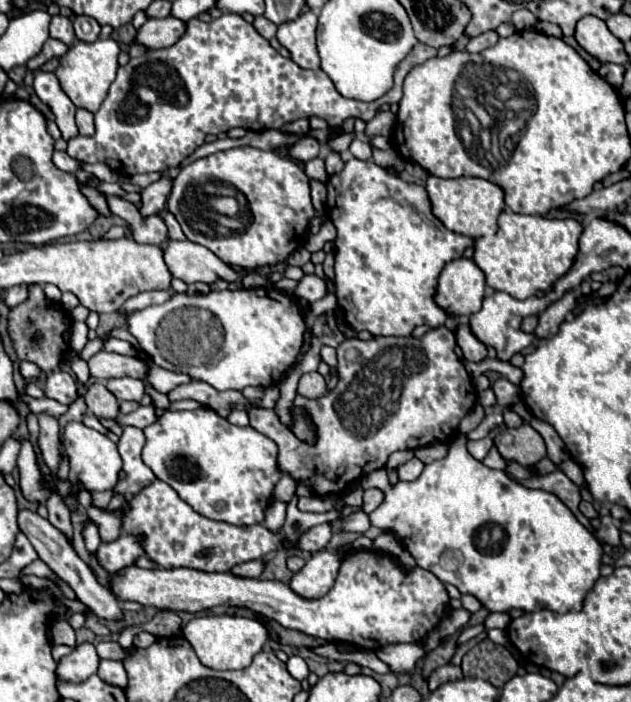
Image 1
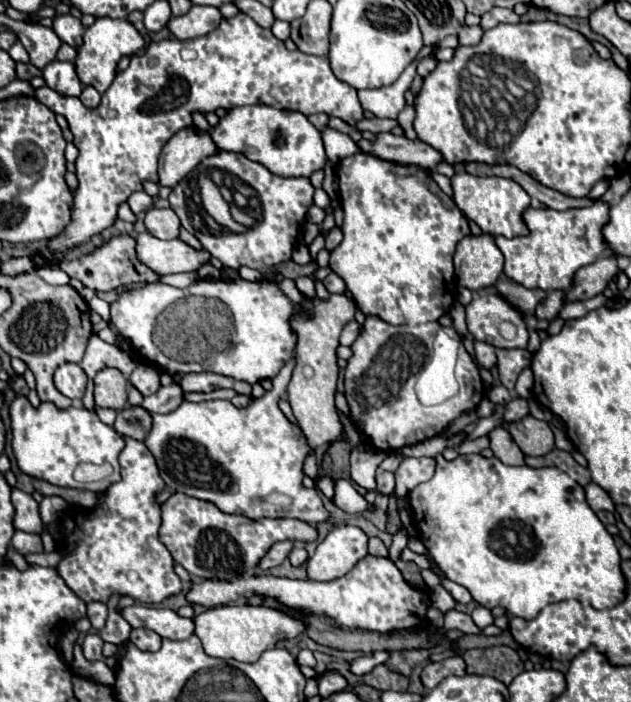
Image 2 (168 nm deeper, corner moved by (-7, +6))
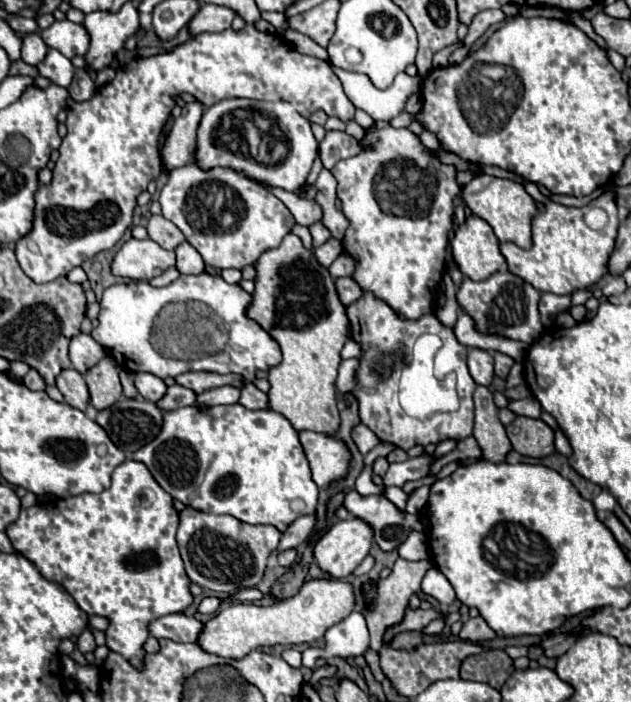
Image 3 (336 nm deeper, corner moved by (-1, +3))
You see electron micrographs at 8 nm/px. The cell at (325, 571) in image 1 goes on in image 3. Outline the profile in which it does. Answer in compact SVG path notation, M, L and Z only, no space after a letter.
M362 519L334 523L316 543L314 559L330 579L346 579L368 555L372 529Z

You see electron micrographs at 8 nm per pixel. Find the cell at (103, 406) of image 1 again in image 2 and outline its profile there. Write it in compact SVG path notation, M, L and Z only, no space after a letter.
M104 368L94 378L94 402L100 408L120 410L126 404L126 376L116 368Z

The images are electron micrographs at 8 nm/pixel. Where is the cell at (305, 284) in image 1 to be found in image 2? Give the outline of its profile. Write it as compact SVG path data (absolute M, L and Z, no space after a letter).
M334 272L324 278L324 286L326 286L326 290L328 290L330 294L344 294L344 292L346 292L344 280L342 280L338 274L334 274Z

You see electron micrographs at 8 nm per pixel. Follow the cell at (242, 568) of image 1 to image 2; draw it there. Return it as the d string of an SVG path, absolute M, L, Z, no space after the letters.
M296 540L276 542L276 544L268 550L268 554L260 560L260 568L268 570L268 568L272 568L272 566L280 566L280 564L286 560L286 556L290 554L290 550L292 550L294 544L296 544Z

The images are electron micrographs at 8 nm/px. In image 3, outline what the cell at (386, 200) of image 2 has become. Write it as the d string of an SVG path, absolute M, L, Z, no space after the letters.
M372 129L360 141L364 151L356 157L342 159L332 167L332 175L338 181L338 199L342 201L342 213L350 221L342 239L342 251L354 259L352 279L364 293L372 293L382 299L402 319L420 319L434 309L434 289L440 285L446 263L448 231L452 227L452 197L458 195L456 169L440 163L408 129Z

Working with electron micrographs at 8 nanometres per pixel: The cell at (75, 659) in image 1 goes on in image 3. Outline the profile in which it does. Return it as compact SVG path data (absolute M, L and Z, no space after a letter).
M84 629L82 633L80 633L80 637L78 637L78 649L82 651L82 653L88 653L88 651L94 651L96 649L96 643L94 643L94 637L92 637L92 631L90 629Z

